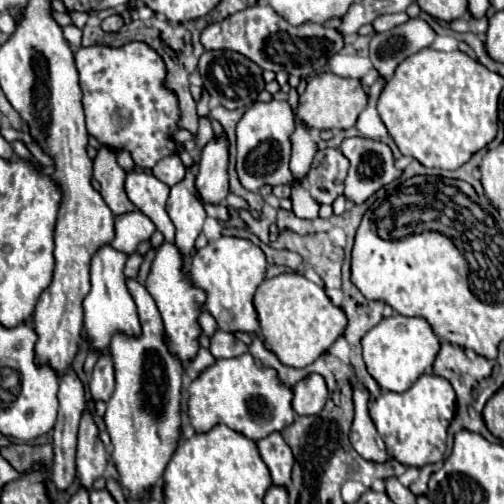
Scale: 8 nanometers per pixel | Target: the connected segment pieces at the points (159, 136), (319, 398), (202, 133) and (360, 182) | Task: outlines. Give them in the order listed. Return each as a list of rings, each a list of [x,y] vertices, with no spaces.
[[[132,42],[122,48],[90,46],[76,52],[76,66],[82,86],[82,106],[88,132],[112,150],[128,150],[138,168],[152,168],[164,156],[176,154],[172,132],[178,130],[178,102],[170,90],[164,90],[164,62],[142,42]]]
[[[310,374],[308,378],[300,380],[294,388],[294,398],[292,398],[292,408],[300,416],[312,416],[318,414],[324,408],[324,402],[328,398],[328,388],[324,378],[318,374]]]
[[[202,116],[202,118],[200,118],[200,128],[198,128],[198,138],[196,138],[196,148],[202,150],[204,142],[208,142],[208,138],[212,138],[210,116]]]
[[[346,138],[340,146],[342,154],[350,160],[350,168],[348,168],[348,176],[346,176],[346,190],[344,196],[348,200],[352,200],[354,204],[362,204],[364,200],[368,200],[376,190],[380,190],[382,186],[390,184],[392,180],[396,180],[402,172],[394,168],[394,158],[392,158],[392,150],[378,140],[370,140],[370,138]]]

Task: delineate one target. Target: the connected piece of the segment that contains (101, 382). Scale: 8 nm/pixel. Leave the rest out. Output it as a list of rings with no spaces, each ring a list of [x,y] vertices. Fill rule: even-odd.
[[[102,354],[96,362],[90,378],[90,394],[94,400],[108,402],[114,392],[114,362],[110,354]]]

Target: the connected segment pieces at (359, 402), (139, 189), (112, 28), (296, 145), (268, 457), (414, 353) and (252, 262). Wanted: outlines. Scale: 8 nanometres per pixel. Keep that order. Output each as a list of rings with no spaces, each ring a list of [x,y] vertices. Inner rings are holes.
[[[354,382],[354,406],[356,406],[356,416],[350,432],[350,442],[354,450],[364,460],[378,462],[378,464],[388,462],[390,456],[386,452],[384,440],[376,432],[376,426],[368,414],[368,392],[358,382]]]
[[[128,172],[124,186],[130,202],[156,224],[156,228],[164,234],[168,242],[172,242],[174,224],[166,212],[170,188],[158,178],[154,178],[150,172]]]
[[[112,14],[112,16],[102,20],[102,30],[104,32],[118,32],[122,26],[124,26],[124,22],[122,22],[122,18],[118,14]]]
[[[296,124],[296,130],[292,134],[292,158],[290,158],[290,170],[296,182],[306,180],[314,154],[316,154],[316,144],[310,138],[310,130],[302,124]]]
[[[272,432],[266,438],[256,440],[260,456],[264,464],[268,466],[274,484],[288,486],[290,484],[290,472],[294,465],[294,456],[290,452],[290,446],[284,442],[280,432]]]
[[[400,314],[382,318],[382,322],[368,330],[362,338],[362,356],[370,376],[380,384],[382,390],[392,392],[406,392],[418,380],[418,376],[430,372],[438,350],[438,336],[424,318],[408,318]]]
[[[220,236],[218,240],[208,242],[204,248],[196,252],[190,264],[190,278],[196,286],[206,290],[208,298],[204,310],[208,310],[216,318],[220,330],[260,334],[258,314],[254,308],[254,292],[256,286],[264,280],[266,266],[268,262],[264,252],[246,238]]]

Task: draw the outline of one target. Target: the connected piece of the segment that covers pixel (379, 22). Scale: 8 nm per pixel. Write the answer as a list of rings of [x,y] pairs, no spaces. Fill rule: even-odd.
[[[406,12],[384,14],[384,16],[376,18],[376,22],[372,22],[372,26],[374,26],[374,32],[386,32],[386,30],[392,30],[394,26],[398,26],[398,24],[408,22],[408,20],[410,20],[410,16]]]

